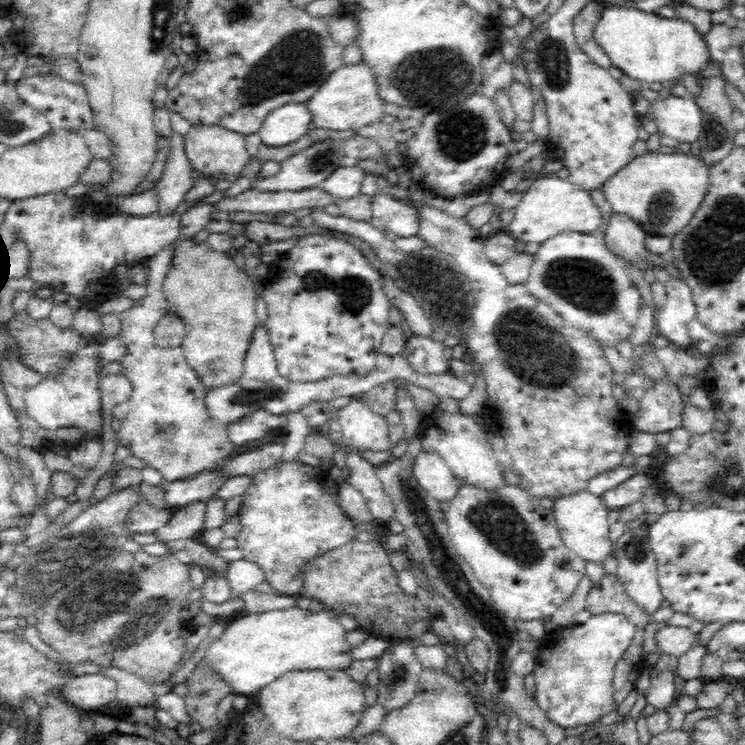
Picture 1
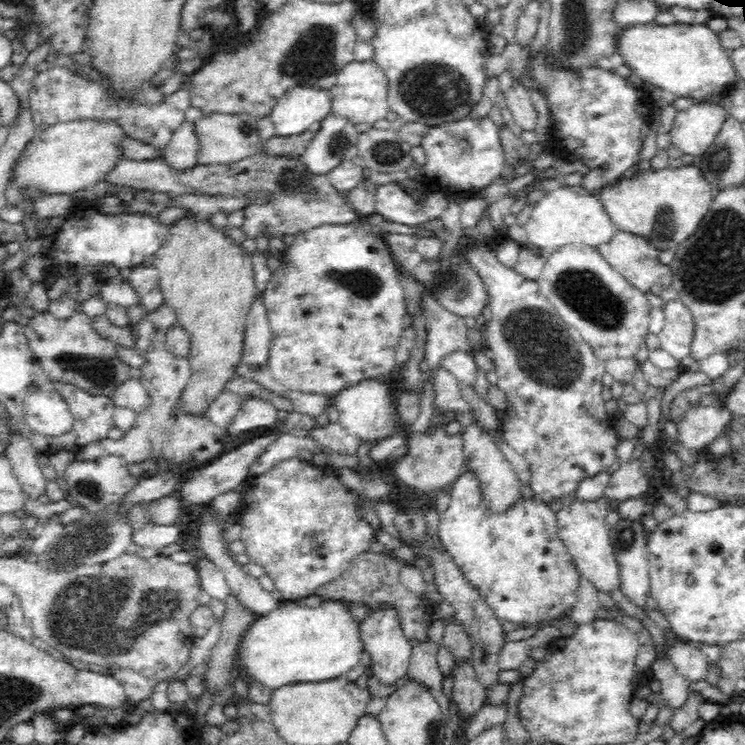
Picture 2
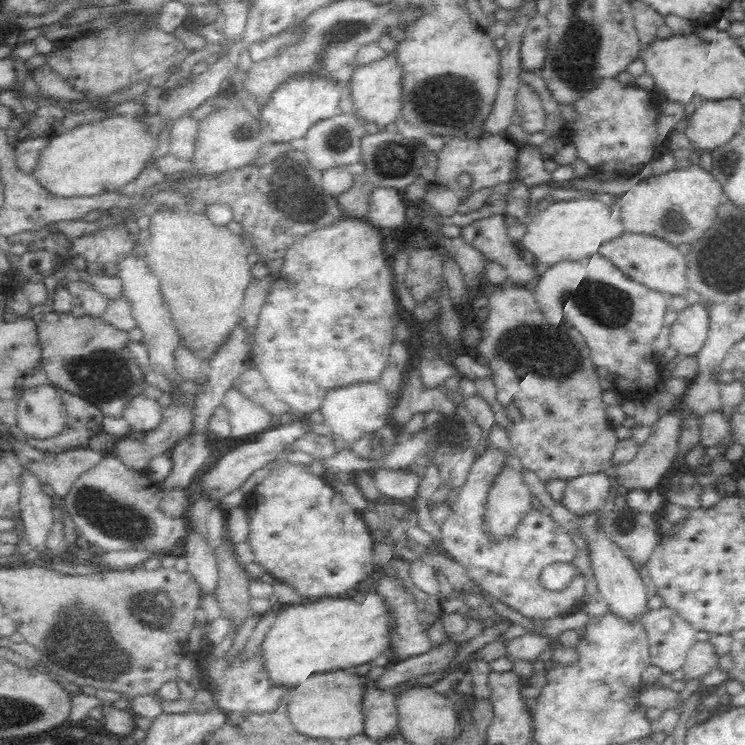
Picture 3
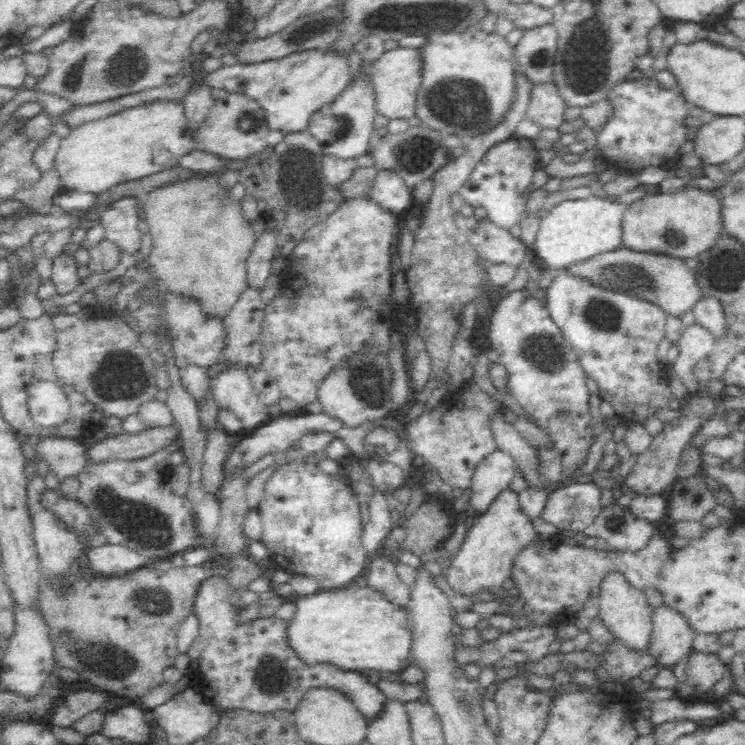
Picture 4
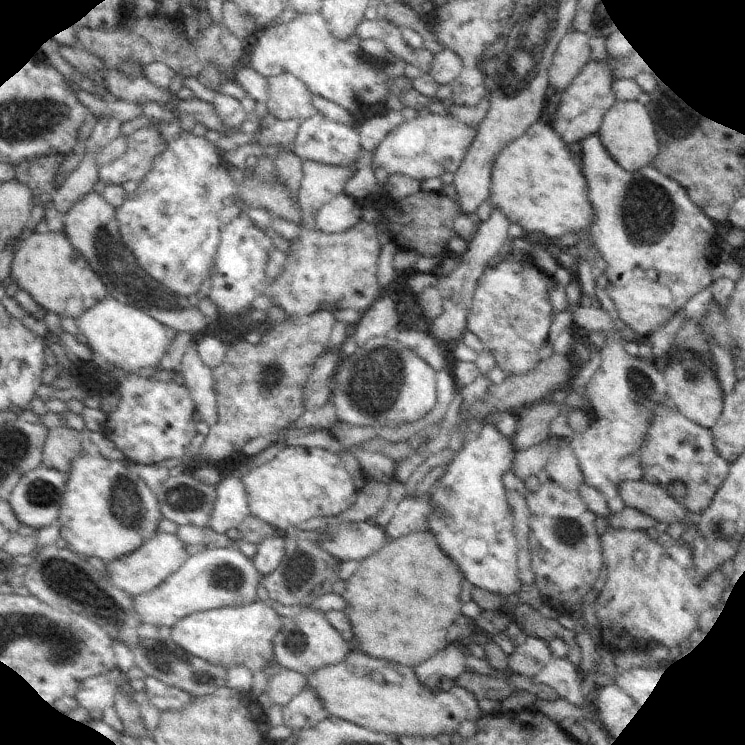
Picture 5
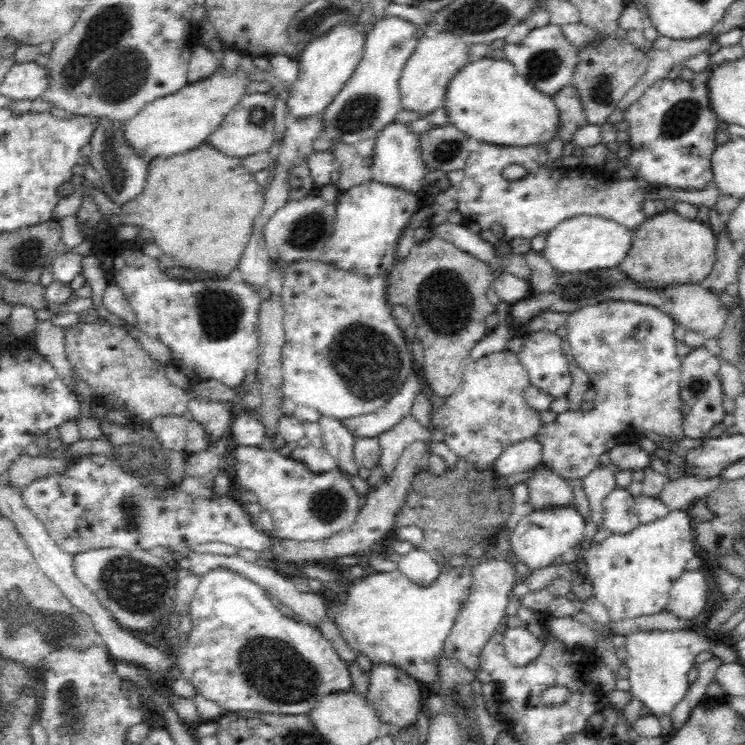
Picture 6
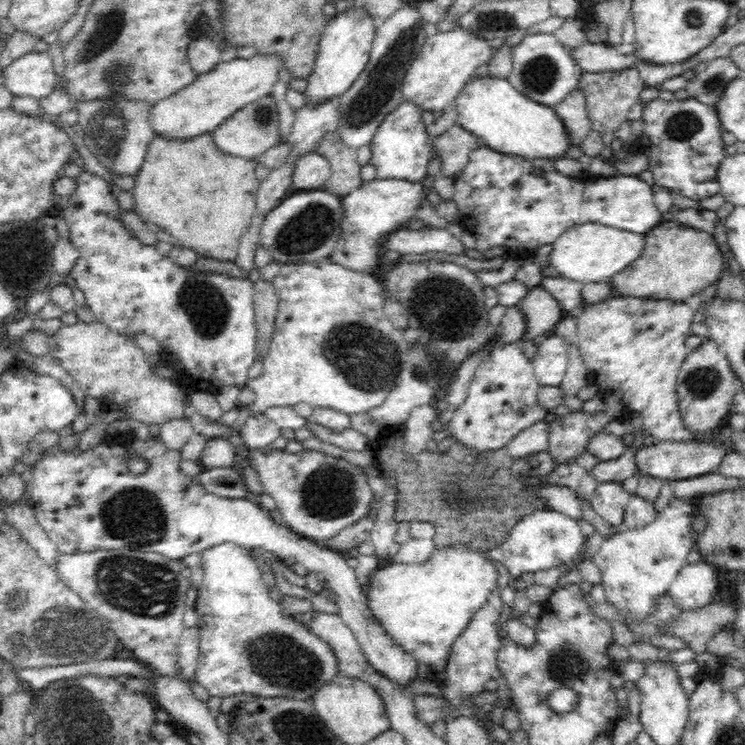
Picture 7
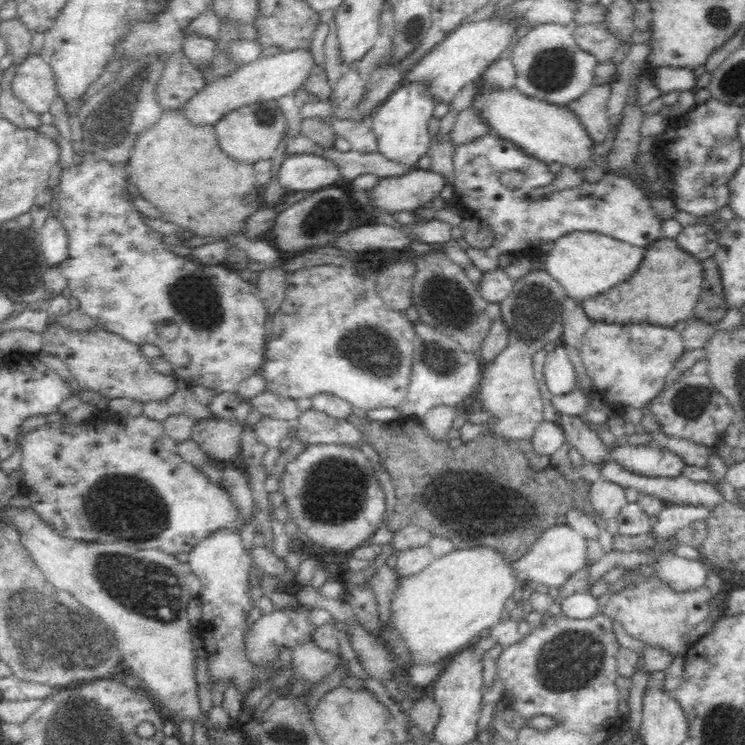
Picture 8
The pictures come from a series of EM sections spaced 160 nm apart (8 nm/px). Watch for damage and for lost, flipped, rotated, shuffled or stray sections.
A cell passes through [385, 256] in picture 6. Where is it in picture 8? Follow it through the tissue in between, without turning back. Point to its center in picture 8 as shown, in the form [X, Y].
[406, 193]

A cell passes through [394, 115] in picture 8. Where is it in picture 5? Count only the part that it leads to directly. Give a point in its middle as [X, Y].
[231, 508]

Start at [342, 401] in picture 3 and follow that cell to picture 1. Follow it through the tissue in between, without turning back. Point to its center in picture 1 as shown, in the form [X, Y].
[365, 430]

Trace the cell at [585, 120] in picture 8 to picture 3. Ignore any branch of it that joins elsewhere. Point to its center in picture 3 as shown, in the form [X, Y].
[530, 107]

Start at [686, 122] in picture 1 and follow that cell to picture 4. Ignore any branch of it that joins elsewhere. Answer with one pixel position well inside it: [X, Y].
[717, 143]

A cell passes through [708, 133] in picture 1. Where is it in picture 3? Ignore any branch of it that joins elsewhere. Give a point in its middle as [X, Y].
[737, 165]

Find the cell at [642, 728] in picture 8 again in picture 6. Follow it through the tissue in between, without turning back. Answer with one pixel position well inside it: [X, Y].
[659, 662]

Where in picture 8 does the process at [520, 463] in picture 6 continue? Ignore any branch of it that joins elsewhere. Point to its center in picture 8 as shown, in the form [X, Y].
[549, 438]

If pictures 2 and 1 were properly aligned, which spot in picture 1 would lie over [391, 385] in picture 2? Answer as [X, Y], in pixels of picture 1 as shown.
[380, 390]

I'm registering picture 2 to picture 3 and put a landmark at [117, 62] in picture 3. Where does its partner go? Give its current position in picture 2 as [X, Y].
[124, 49]

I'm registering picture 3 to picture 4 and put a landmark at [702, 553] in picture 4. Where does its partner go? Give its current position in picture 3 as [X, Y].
[706, 547]

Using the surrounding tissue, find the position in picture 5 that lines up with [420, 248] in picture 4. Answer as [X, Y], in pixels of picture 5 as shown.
[254, 434]

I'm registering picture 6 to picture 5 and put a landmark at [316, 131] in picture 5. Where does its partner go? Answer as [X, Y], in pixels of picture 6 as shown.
[575, 516]

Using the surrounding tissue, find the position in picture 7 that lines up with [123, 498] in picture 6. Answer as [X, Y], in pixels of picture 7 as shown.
[128, 503]

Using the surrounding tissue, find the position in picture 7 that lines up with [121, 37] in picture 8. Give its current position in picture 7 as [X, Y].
[122, 31]

